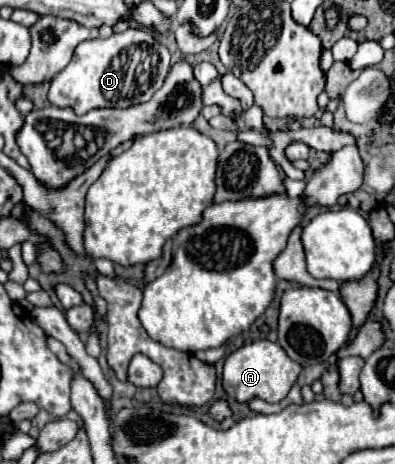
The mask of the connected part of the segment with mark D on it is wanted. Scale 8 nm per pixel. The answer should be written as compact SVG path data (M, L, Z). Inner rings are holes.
M128 28L110 38L84 40L76 46L70 64L54 76L48 90L48 100L58 106L70 106L76 114L86 114L94 108L128 108L140 100L152 98L162 86L170 68L170 52L144 28Z

